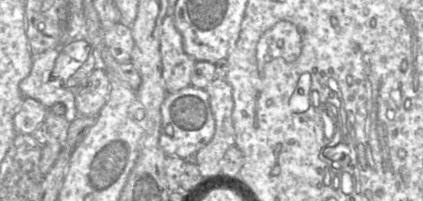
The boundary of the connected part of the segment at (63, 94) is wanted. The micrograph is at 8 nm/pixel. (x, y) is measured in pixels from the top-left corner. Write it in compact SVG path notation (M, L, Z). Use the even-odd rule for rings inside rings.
M49 49L34 55L29 75L20 83L23 97L33 98L46 108L61 103L66 108L65 118L69 123L78 114L75 105L75 91L63 87L57 76L53 75L54 66L59 56L59 49Z

